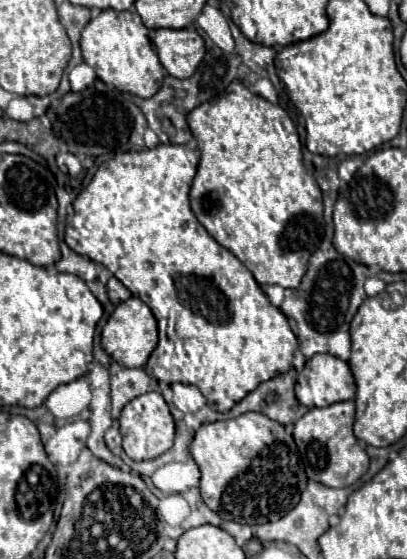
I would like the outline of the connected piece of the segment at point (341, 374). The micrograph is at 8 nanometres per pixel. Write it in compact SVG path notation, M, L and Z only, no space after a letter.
M329 353L313 355L295 383L295 397L307 407L327 407L355 397L351 369Z

